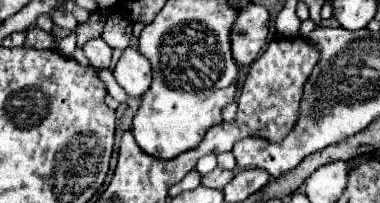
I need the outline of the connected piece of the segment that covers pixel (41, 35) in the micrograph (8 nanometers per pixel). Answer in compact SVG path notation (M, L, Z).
M32 27L28 31L28 41L26 45L28 47L34 47L34 49L54 49L54 39L50 33L44 33L40 27Z

